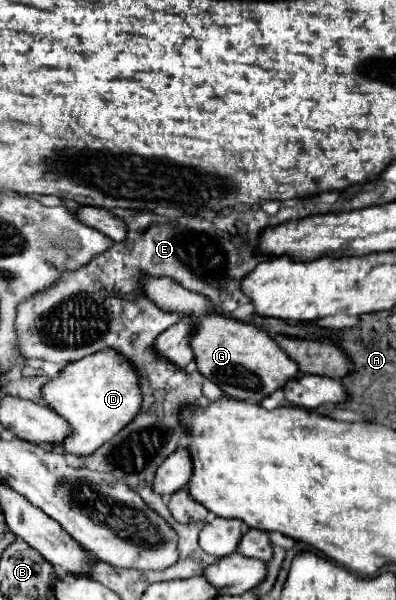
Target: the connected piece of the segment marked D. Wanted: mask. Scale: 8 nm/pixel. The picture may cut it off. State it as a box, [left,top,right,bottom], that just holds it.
[42,349,142,457]

